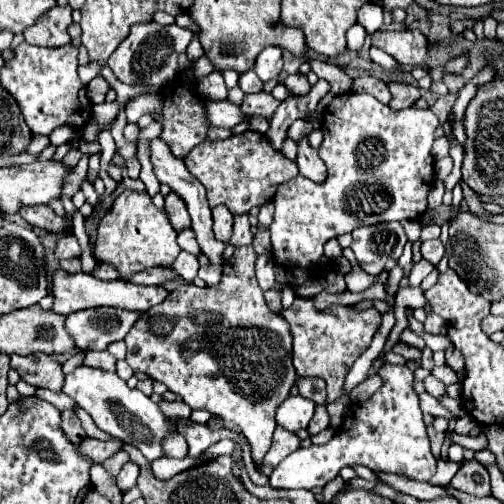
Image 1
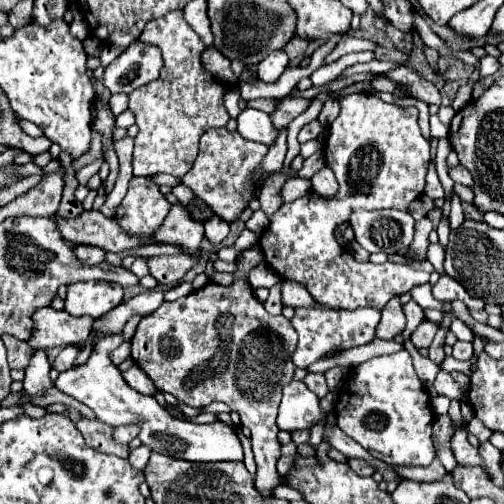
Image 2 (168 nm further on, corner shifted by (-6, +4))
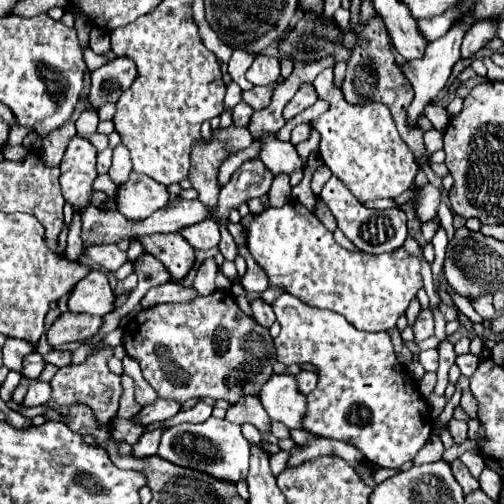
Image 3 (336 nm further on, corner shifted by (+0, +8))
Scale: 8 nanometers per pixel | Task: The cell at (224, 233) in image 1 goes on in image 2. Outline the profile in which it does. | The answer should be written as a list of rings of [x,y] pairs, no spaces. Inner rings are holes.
[[[213,214],[211,218],[205,220],[205,236],[213,244],[219,244],[221,240],[225,240],[227,234],[229,234],[229,222],[225,222],[223,218],[219,218],[217,214]]]

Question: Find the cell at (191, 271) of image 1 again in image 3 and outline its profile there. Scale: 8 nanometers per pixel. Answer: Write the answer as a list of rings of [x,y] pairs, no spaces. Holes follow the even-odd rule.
[[[133,272],[133,274],[127,276],[125,280],[119,280],[119,282],[117,282],[117,286],[115,286],[115,296],[121,296],[121,294],[131,292],[135,286],[137,286],[137,274]]]

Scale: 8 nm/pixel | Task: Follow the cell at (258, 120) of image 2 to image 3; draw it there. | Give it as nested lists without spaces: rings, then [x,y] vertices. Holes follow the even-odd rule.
[[[273,134],[261,138],[261,162],[269,168],[273,176],[277,174],[293,174],[303,168],[303,160],[299,158],[295,146],[291,142],[279,142]]]

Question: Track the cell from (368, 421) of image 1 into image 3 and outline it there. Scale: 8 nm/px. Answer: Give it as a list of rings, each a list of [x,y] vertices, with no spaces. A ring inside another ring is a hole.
[[[281,294],[271,306],[277,316],[277,322],[281,324],[281,332],[273,340],[277,362],[285,366],[307,362],[315,366],[319,376],[315,390],[307,394],[303,430],[315,436],[325,436],[353,444],[365,454],[369,462],[373,460],[373,464],[381,468],[401,468],[405,462],[411,462],[415,454],[423,448],[423,444],[429,440],[433,420],[425,398],[417,390],[417,382],[407,374],[407,368],[397,360],[389,332],[375,334],[361,332],[337,312],[309,308],[291,294]]]

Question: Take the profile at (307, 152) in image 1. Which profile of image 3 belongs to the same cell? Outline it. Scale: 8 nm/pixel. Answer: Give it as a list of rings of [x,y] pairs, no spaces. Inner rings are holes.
[[[331,176],[329,182],[323,186],[319,198],[329,204],[337,226],[343,230],[343,234],[357,246],[357,250],[361,252],[369,252],[369,254],[383,254],[383,252],[391,252],[395,248],[399,248],[405,238],[407,238],[407,218],[399,208],[389,208],[389,210],[369,210],[365,208],[351,192],[349,188],[345,188],[345,184],[337,178]]]

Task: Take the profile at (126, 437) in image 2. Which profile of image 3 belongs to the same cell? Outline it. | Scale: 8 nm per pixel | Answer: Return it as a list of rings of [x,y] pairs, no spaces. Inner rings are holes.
[[[157,398],[153,404],[147,404],[142,407],[139,414],[133,418],[135,422],[143,424],[143,426],[149,426],[153,422],[165,422],[169,418],[173,418],[179,410],[181,410],[183,404],[177,404],[173,400],[165,400],[165,398]]]

